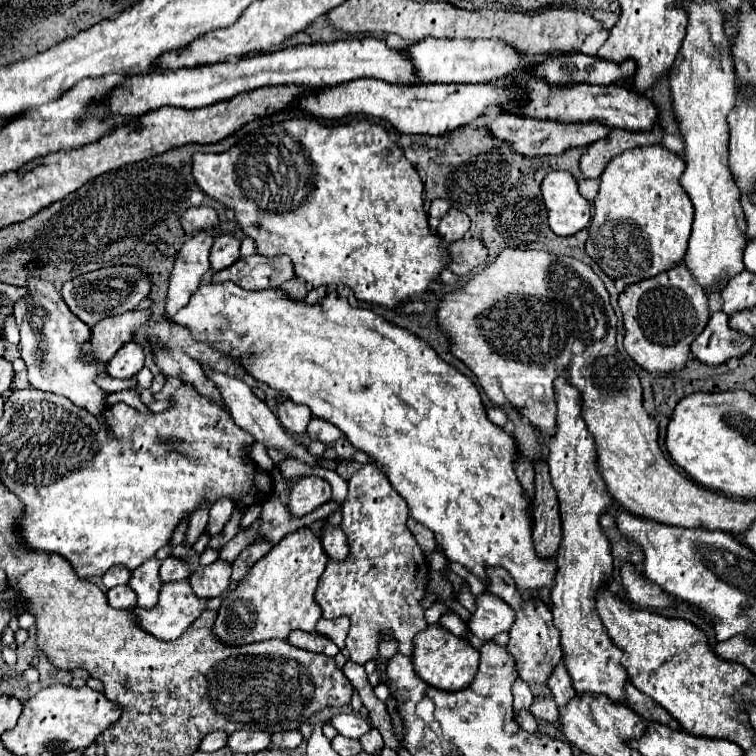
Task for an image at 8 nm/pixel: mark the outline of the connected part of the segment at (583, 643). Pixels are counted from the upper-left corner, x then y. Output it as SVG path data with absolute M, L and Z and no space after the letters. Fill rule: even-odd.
M561 373L555 381L555 393L557 393L557 433L549 441L549 475L551 483L557 491L559 505L561 505L561 545L557 551L557 577L555 577L555 587L551 589L551 611L553 611L553 623L561 633L561 649L563 649L563 663L565 669L571 675L573 689L577 693L603 693L611 697L613 701L621 701L625 697L625 683L629 681L627 669L621 665L623 651L613 645L611 637L605 633L605 627L595 611L595 589L605 581L605 577L611 577L613 571L613 557L611 557L611 545L609 539L603 535L599 517L607 513L613 505L609 493L605 491L605 485L597 473L595 467L595 443L593 437L587 431L587 425L581 417L581 397L579 391L575 391L567 381L565 375Z

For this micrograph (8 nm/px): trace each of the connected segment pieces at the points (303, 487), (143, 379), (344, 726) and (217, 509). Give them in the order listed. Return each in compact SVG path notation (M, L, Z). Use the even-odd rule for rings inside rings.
M301 477L291 487L289 493L289 515L291 517L303 517L309 515L319 505L327 503L331 499L331 487L321 477Z
M143 367L143 369L141 369L141 373L137 373L137 375L135 375L135 379L137 379L135 391L143 391L143 389L147 389L147 387L151 385L151 381L153 381L153 373L151 373L147 367Z
M343 713L331 719L331 725L343 735L343 737L351 737L351 739L359 739L363 733L367 733L371 729L371 725L367 723L367 719L363 719L357 713Z
M221 497L219 501L215 501L215 505L209 511L209 523L207 523L207 531L211 535L219 533L225 527L225 523L229 521L229 517L233 513L233 507L235 505L233 505L233 501L229 497Z

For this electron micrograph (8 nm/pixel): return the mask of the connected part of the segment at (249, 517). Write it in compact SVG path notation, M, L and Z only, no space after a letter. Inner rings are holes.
M259 503L246 509L245 515L243 515L240 521L239 531L248 529L251 524L258 519L261 508L262 504Z

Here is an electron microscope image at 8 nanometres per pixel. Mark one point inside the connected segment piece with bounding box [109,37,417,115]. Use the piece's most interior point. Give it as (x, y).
(320, 64)

